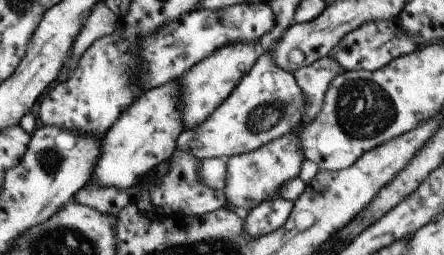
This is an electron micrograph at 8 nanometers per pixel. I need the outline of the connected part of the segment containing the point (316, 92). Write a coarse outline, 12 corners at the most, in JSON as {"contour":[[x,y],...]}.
{"contour":[[330,56],[291,72],[305,100],[300,126],[316,118],[330,81]]}

